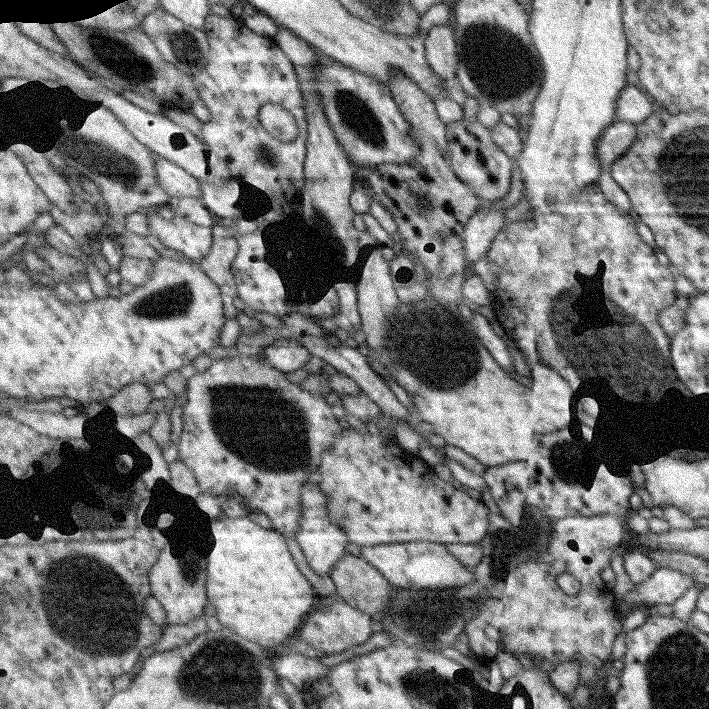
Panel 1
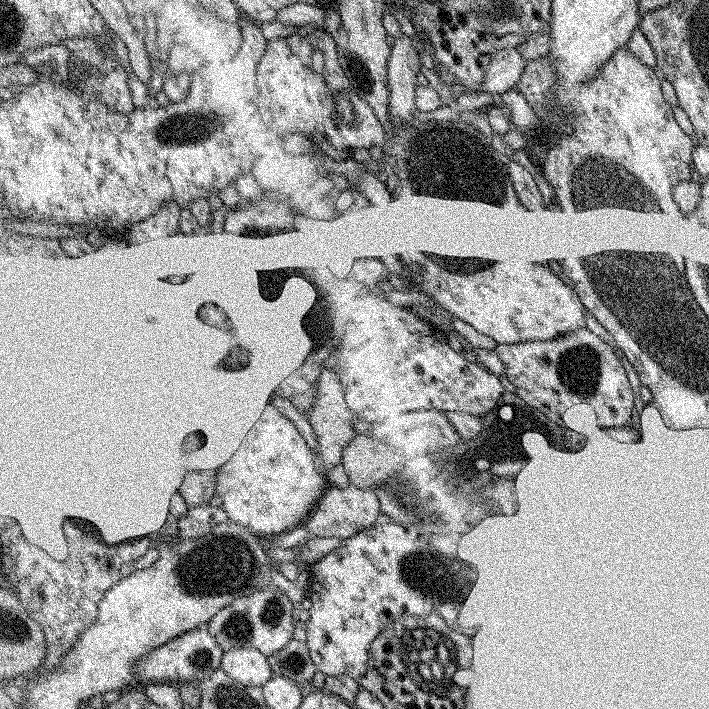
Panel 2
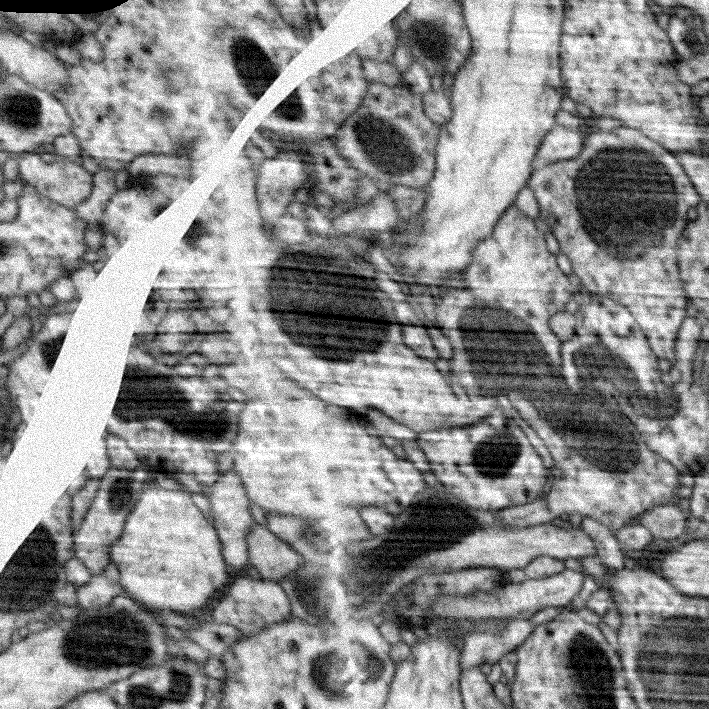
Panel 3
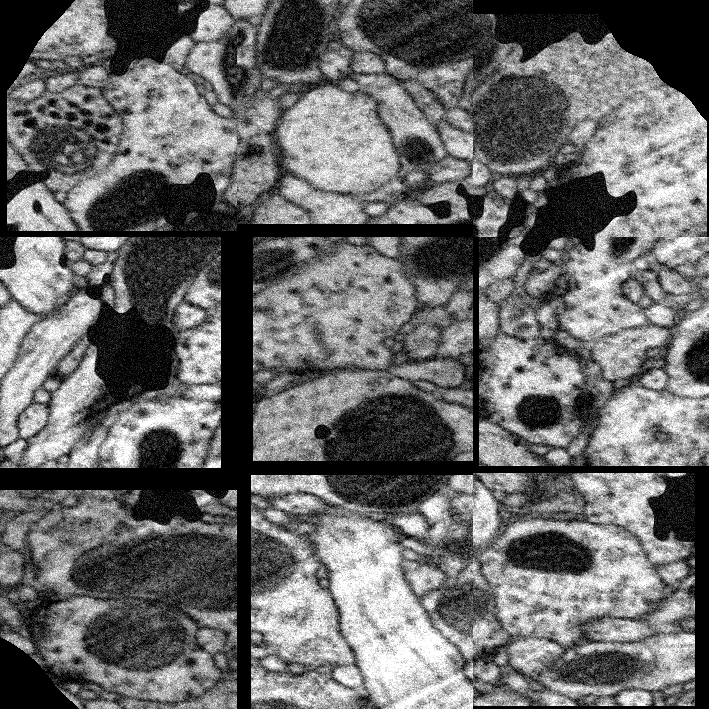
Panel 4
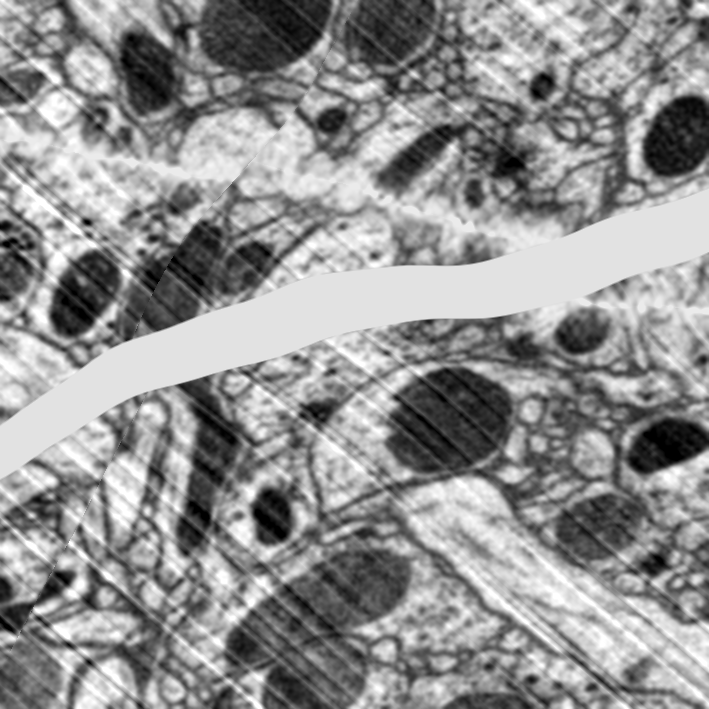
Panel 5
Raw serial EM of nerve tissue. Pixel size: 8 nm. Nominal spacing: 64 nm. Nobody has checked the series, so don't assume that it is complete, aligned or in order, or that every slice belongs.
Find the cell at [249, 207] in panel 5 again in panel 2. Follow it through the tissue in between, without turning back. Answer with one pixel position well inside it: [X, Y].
[369, 463]

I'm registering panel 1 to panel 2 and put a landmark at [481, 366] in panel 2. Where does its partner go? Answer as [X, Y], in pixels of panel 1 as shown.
[469, 491]

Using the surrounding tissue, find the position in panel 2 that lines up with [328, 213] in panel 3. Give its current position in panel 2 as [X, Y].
[454, 82]

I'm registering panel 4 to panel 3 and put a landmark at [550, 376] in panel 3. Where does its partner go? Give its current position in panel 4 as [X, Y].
[178, 599]

